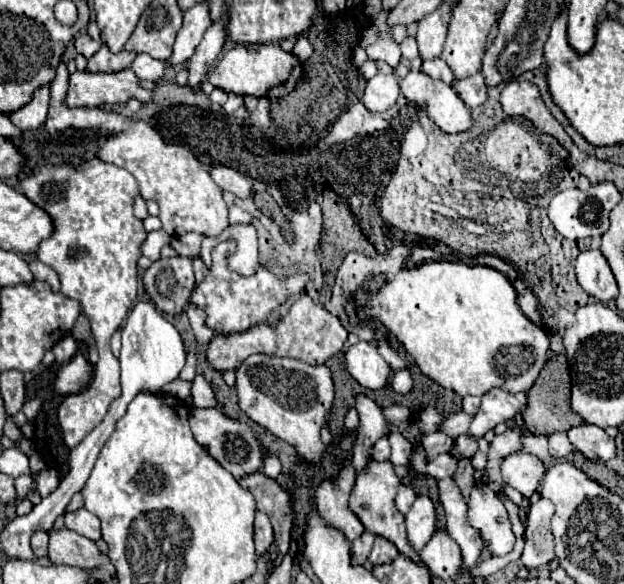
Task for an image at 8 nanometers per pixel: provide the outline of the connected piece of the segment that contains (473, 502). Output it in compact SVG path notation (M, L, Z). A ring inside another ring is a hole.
M475 484L467 498L469 524L481 534L483 552L489 556L505 556L513 550L513 526L505 510L503 500L487 488L487 484Z

